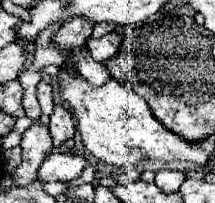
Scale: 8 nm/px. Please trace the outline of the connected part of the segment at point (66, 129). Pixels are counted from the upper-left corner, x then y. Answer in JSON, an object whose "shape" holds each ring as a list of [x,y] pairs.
{"shape":[[[55,105],[55,111],[51,115],[51,121],[49,121],[49,133],[51,133],[51,139],[53,139],[53,147],[59,149],[65,145],[67,139],[73,137],[75,133],[75,123],[73,123],[73,117],[67,109],[63,109],[61,105]]]}

